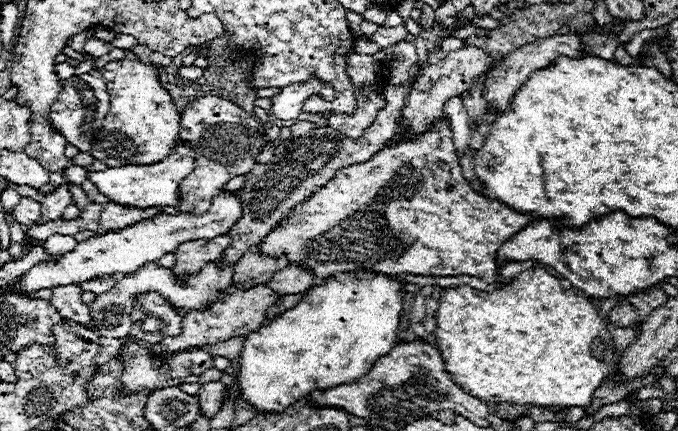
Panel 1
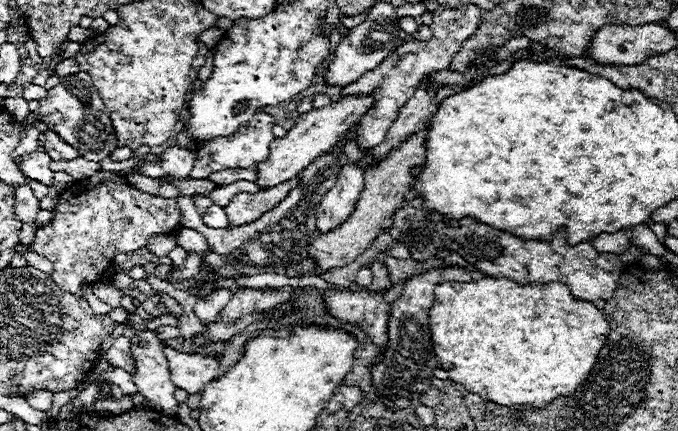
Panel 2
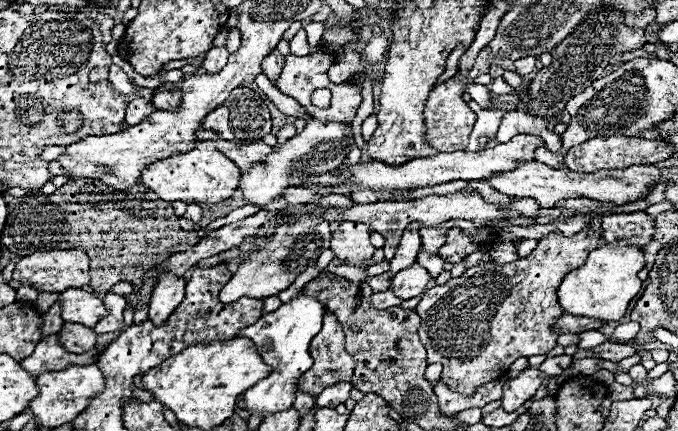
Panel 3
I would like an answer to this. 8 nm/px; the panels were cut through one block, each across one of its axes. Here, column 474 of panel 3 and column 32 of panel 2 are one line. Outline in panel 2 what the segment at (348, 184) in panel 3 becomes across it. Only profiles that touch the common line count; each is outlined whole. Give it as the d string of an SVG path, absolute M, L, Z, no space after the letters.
M30 152L30 154L24 154L18 158L18 166L20 170L24 172L26 178L30 180L36 180L40 184L46 184L50 186L52 184L52 170L50 170L50 164L52 164L52 158L46 154L46 152Z

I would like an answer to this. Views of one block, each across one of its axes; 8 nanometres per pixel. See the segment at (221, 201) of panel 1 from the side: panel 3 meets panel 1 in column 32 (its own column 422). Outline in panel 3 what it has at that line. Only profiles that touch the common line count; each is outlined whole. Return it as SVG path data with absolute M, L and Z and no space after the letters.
M416 262L404 270L400 270L398 274L394 274L392 278L392 292L398 296L398 298L416 298L420 296L426 288L428 288L428 282L430 282L430 274L426 272L426 268L422 266L416 266Z

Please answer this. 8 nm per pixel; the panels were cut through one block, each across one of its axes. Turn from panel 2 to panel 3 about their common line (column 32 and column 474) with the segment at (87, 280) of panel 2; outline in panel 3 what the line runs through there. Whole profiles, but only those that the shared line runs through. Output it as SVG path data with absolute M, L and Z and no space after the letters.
M450 228L450 230L446 232L446 244L438 250L438 254L440 254L440 258L442 258L444 262L458 264L458 262L462 262L468 254L480 250L482 246L488 246L488 248L490 248L492 244L494 244L494 240L476 244L476 242L472 240L472 236L466 234L462 228Z

